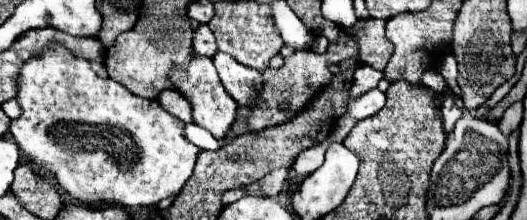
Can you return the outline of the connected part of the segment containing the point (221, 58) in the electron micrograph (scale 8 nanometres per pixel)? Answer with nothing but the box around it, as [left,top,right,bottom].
[213,52,263,106]

